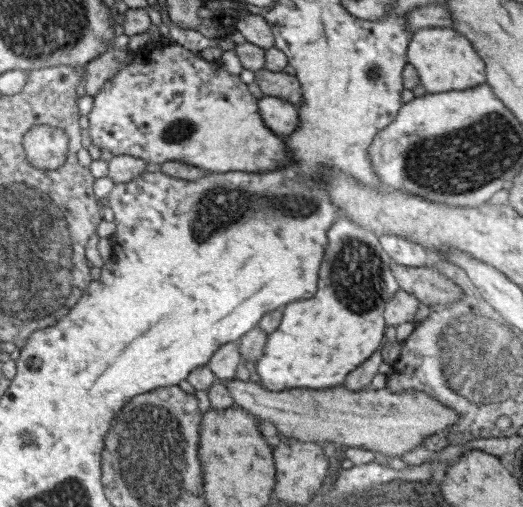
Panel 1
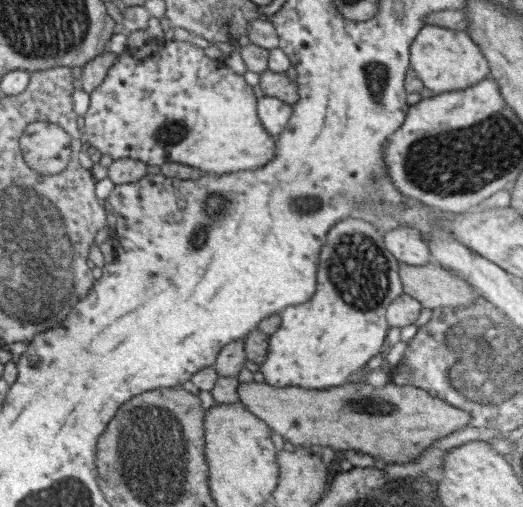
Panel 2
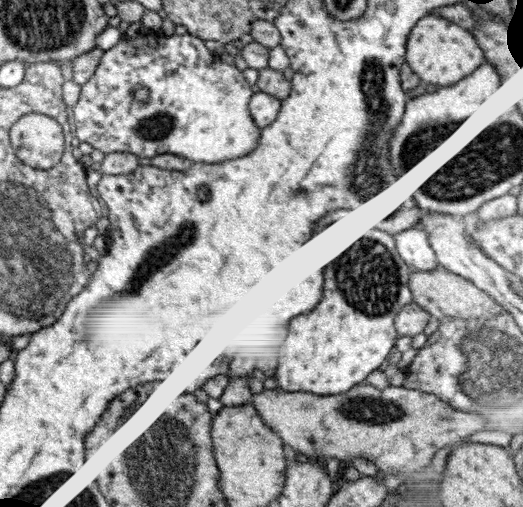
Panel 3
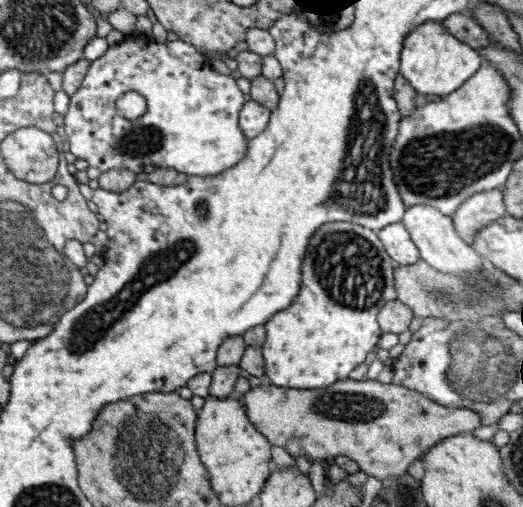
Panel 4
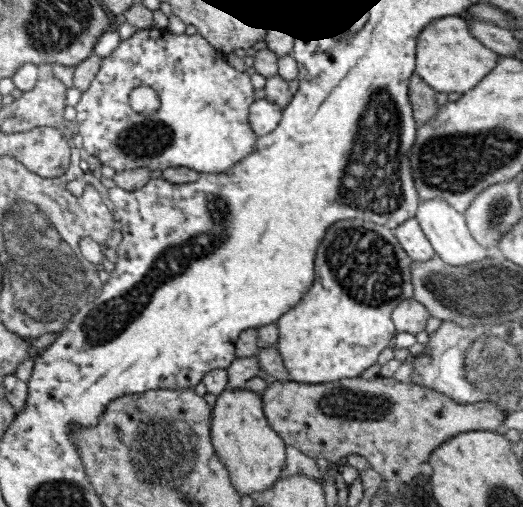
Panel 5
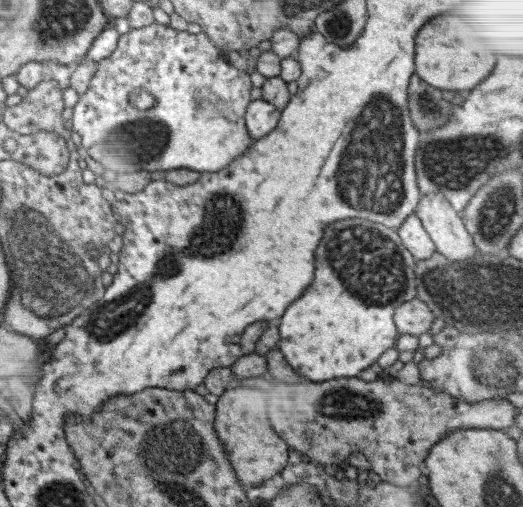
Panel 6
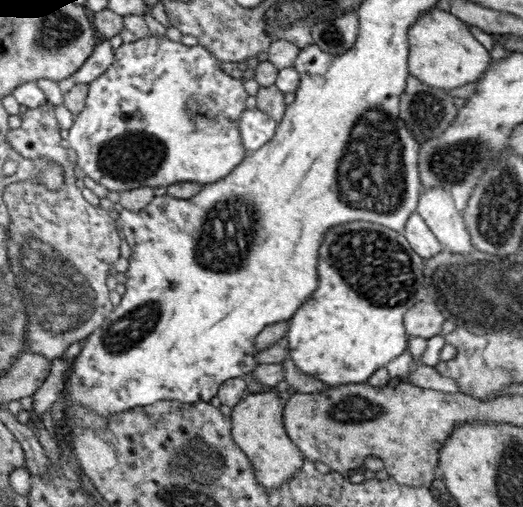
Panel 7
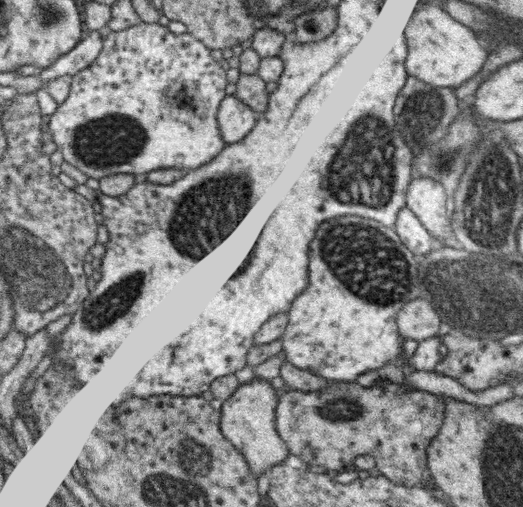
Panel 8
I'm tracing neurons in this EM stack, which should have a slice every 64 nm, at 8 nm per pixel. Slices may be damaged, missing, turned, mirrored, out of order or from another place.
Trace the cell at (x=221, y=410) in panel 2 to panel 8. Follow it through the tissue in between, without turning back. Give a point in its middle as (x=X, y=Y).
(x=248, y=414)

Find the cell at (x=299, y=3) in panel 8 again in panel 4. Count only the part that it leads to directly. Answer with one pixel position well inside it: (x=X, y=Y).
(x=199, y=12)

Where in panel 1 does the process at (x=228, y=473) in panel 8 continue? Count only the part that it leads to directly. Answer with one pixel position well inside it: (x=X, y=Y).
(x=150, y=464)

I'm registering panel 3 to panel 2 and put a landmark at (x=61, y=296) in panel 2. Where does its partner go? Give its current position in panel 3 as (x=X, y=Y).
(x=55, y=290)

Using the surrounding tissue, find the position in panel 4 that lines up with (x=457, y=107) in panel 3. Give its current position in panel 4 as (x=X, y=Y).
(x=449, y=116)

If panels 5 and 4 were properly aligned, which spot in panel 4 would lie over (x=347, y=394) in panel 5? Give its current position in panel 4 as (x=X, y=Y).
(x=335, y=397)

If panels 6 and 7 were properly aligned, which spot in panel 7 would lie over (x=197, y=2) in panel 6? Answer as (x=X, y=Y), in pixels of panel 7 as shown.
(x=189, y=15)

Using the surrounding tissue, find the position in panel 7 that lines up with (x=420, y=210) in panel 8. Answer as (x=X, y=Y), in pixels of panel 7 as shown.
(x=430, y=212)

